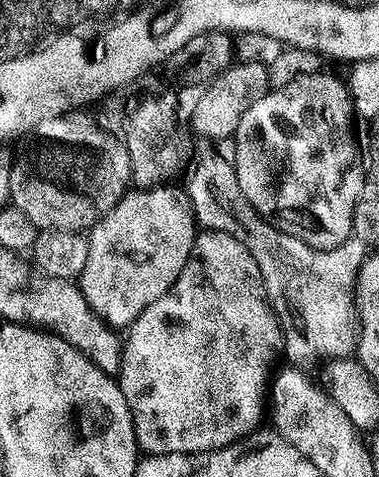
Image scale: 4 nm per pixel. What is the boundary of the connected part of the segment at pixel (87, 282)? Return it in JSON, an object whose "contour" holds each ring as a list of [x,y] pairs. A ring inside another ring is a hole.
{"contour":[[[175,187],[136,188],[124,193],[123,198],[89,230],[89,253],[85,259],[85,267],[78,275],[77,284],[92,312],[116,331],[130,327],[137,315],[141,315],[141,311],[149,307],[149,303],[161,299],[161,295],[165,295],[165,291],[173,287],[177,275],[181,275],[193,251],[197,236],[195,215],[191,212],[186,192],[182,188],[171,188]]]}

